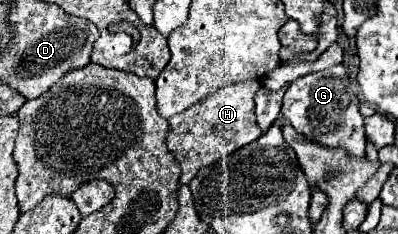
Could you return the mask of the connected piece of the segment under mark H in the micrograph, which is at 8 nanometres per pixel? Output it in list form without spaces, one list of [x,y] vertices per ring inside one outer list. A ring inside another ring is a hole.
[[[236,82],[220,88],[210,94],[202,102],[188,108],[184,114],[172,116],[170,134],[168,134],[168,150],[172,150],[180,162],[182,176],[180,184],[190,184],[190,180],[198,174],[200,168],[214,164],[216,160],[236,152],[238,148],[254,142],[262,130],[256,124],[254,116],[254,94],[260,88],[260,82]]]

